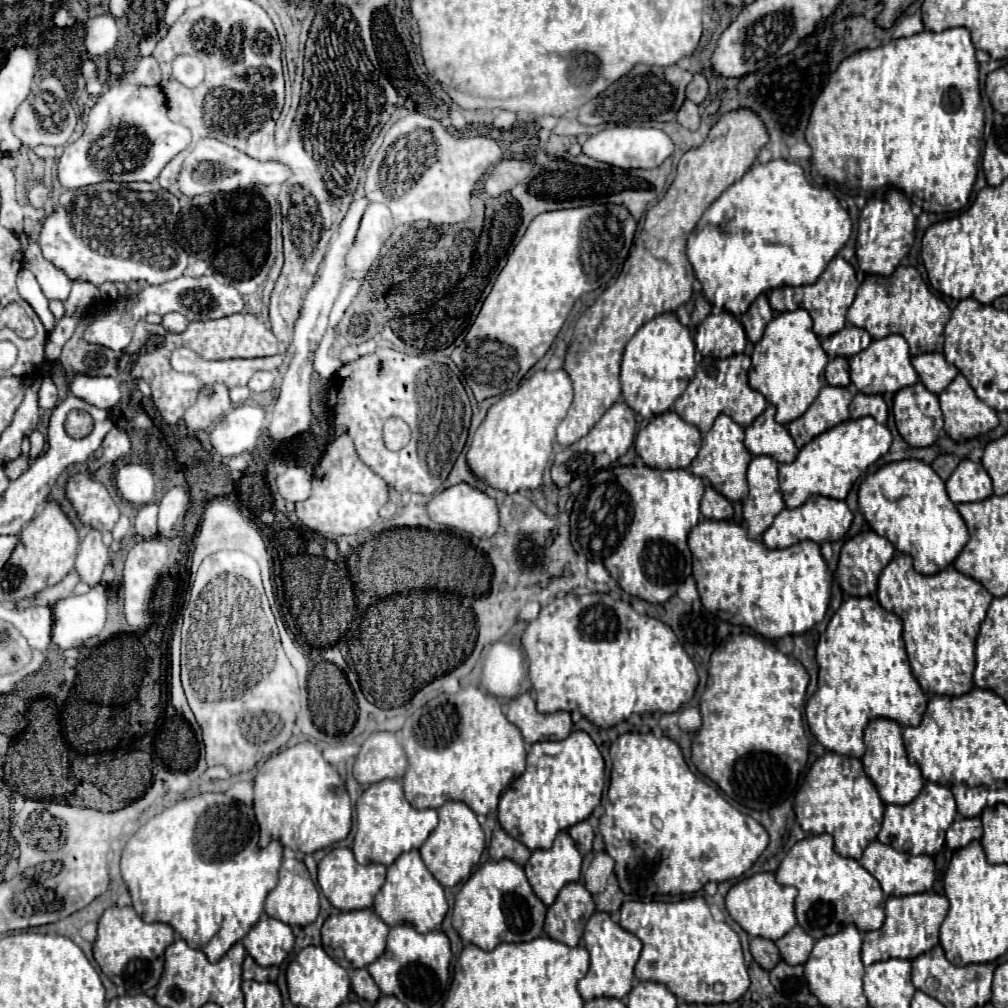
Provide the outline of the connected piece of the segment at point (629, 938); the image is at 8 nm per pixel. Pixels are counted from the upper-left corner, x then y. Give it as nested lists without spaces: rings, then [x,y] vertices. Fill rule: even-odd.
[[[596,912],[584,930],[584,948],[590,952],[590,970],[578,982],[578,992],[584,1000],[594,998],[618,998],[622,1000],[634,986],[634,966],[638,962],[642,944],[636,936],[624,930],[620,924],[612,922],[610,914]]]

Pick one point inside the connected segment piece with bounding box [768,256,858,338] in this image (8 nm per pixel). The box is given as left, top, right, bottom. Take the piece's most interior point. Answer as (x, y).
(826, 301)

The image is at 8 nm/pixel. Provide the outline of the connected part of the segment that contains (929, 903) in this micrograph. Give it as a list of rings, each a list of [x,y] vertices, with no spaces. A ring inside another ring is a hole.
[[[924,892],[924,894],[902,896],[902,898],[888,898],[884,910],[886,910],[886,920],[882,928],[864,934],[864,942],[862,942],[864,966],[888,958],[902,958],[912,962],[920,954],[930,952],[934,946],[938,946],[938,930],[940,924],[944,922],[944,916],[948,914],[948,900],[944,896],[934,892]]]

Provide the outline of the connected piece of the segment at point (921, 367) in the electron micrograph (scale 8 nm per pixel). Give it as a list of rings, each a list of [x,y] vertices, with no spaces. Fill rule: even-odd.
[[[922,354],[912,360],[914,370],[920,376],[920,382],[932,392],[940,394],[958,374],[956,366],[948,364],[942,354]]]

